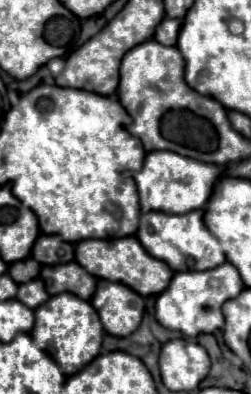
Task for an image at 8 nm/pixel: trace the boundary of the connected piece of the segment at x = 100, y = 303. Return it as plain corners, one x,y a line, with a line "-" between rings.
98,280
90,302
100,314
104,330
112,336
132,334
142,320
144,298
122,282

